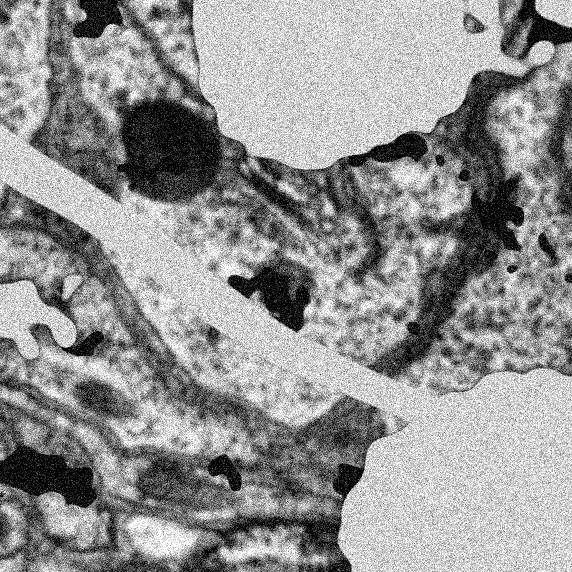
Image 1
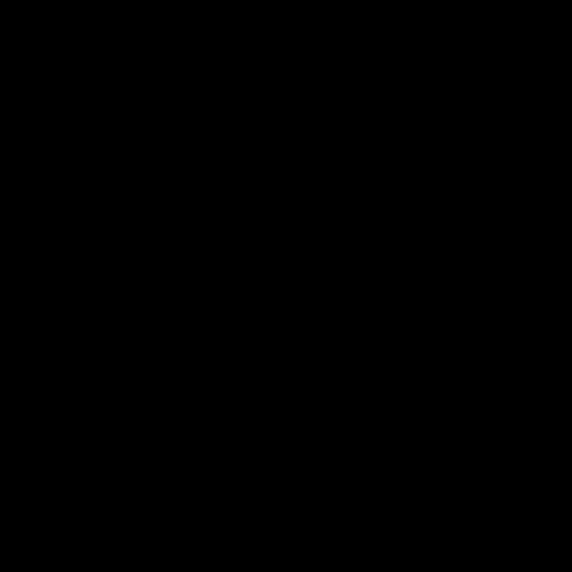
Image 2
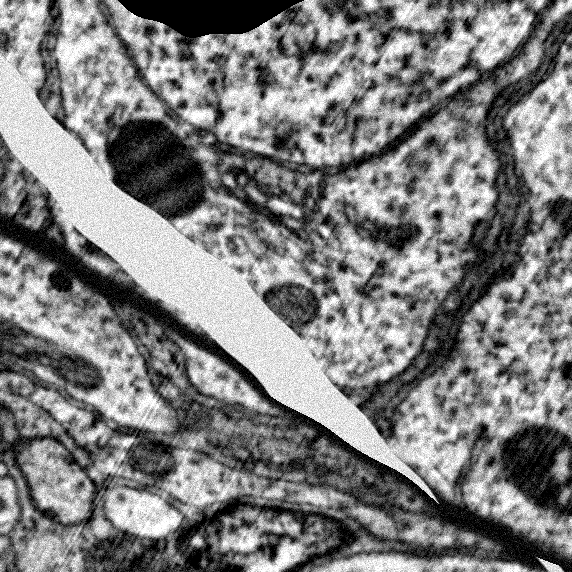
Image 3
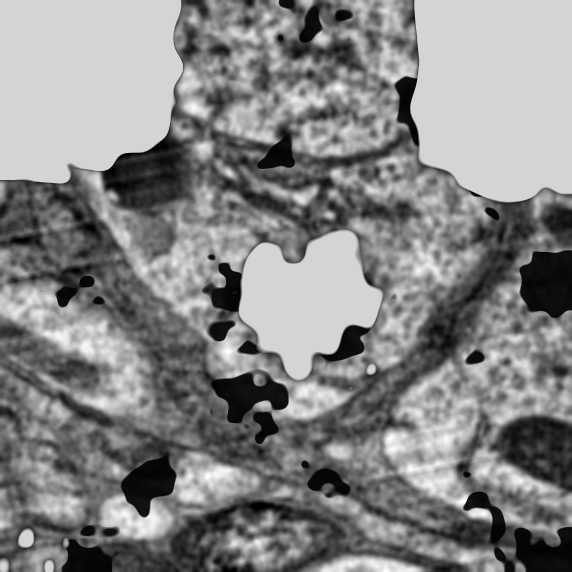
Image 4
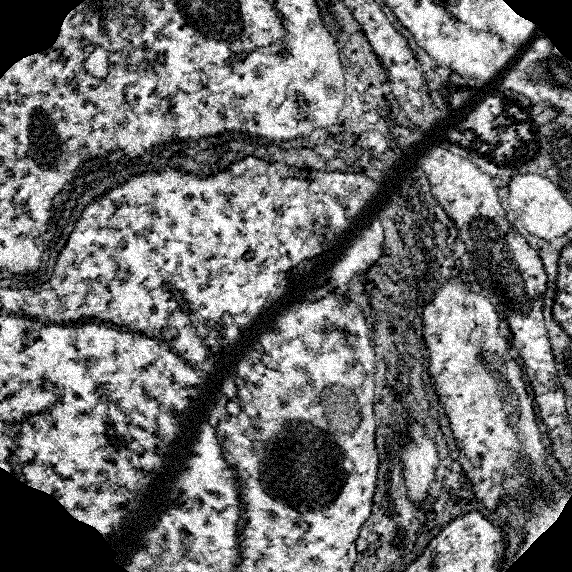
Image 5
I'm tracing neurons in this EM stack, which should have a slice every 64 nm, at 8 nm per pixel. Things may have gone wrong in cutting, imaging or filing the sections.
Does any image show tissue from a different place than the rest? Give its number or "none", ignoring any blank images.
none

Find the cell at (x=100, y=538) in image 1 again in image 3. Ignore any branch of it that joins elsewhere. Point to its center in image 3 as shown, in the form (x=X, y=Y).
(x=59, y=484)

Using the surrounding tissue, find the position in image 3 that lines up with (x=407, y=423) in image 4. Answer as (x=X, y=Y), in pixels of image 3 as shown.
(x=409, y=433)

